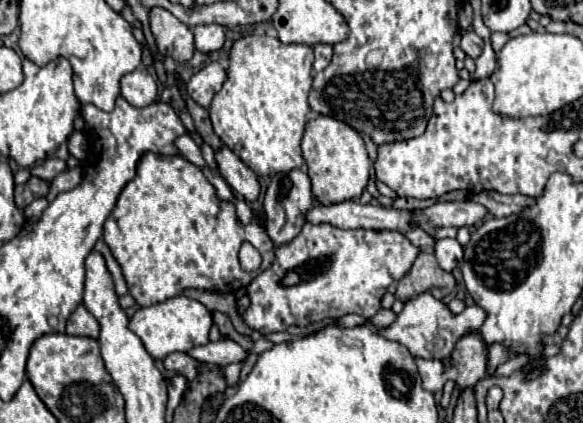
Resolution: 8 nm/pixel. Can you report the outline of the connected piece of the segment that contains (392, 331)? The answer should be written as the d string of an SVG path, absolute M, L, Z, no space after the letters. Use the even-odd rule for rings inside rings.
M425 292L425 294L419 294L411 300L407 300L405 306L403 306L403 312L395 318L395 322L389 324L383 330L377 330L377 334L381 334L387 340L401 342L403 346L409 348L409 352L413 356L421 356L421 358L427 358L427 360L433 360L433 358L443 360L451 354L455 342L463 334L469 334L471 330L481 328L481 324L485 322L485 316L487 316L485 310L475 306L475 304L467 306L459 316L453 316L441 300L435 300L431 294Z

